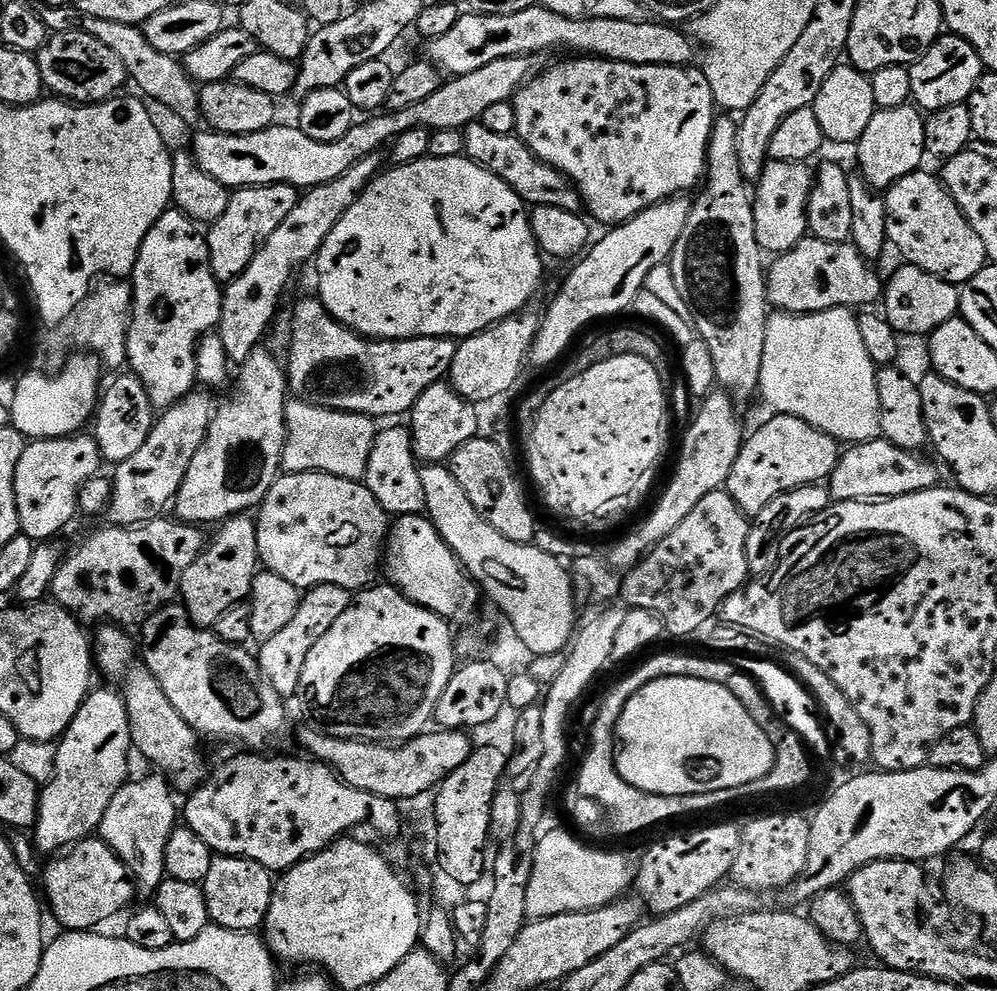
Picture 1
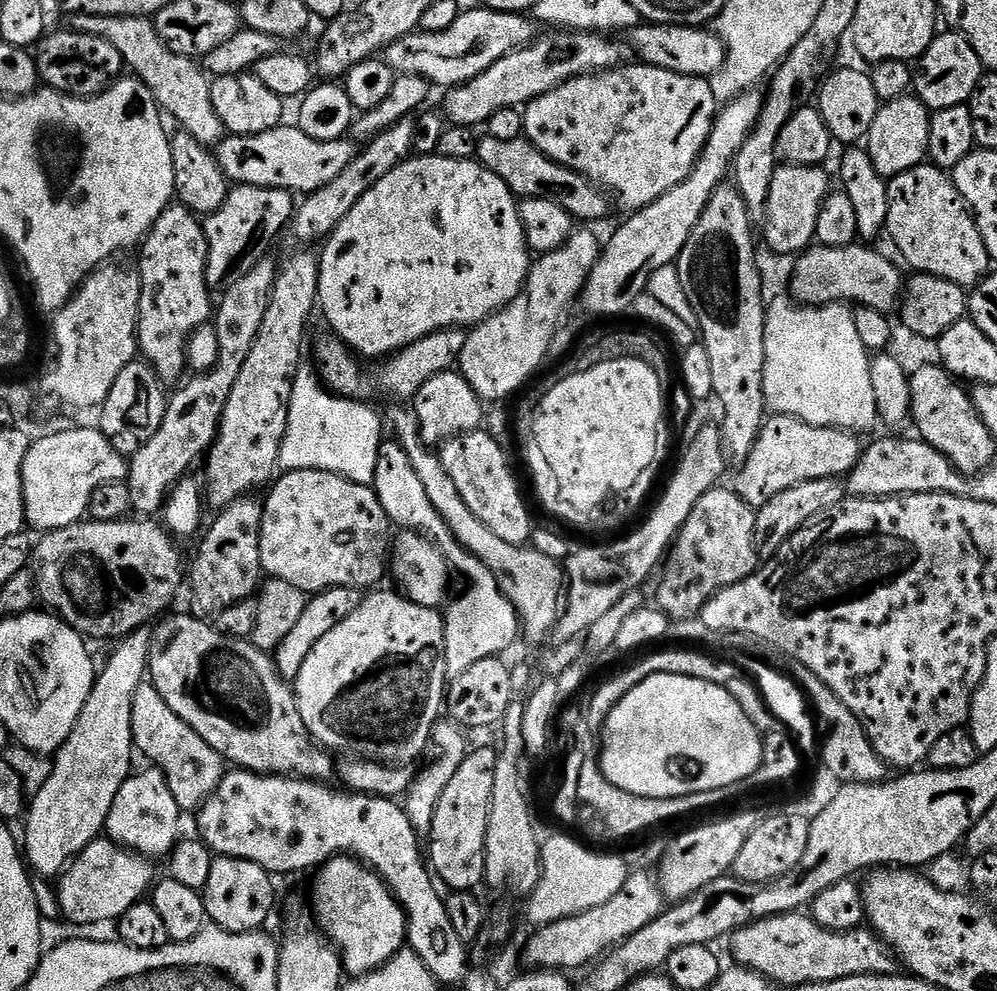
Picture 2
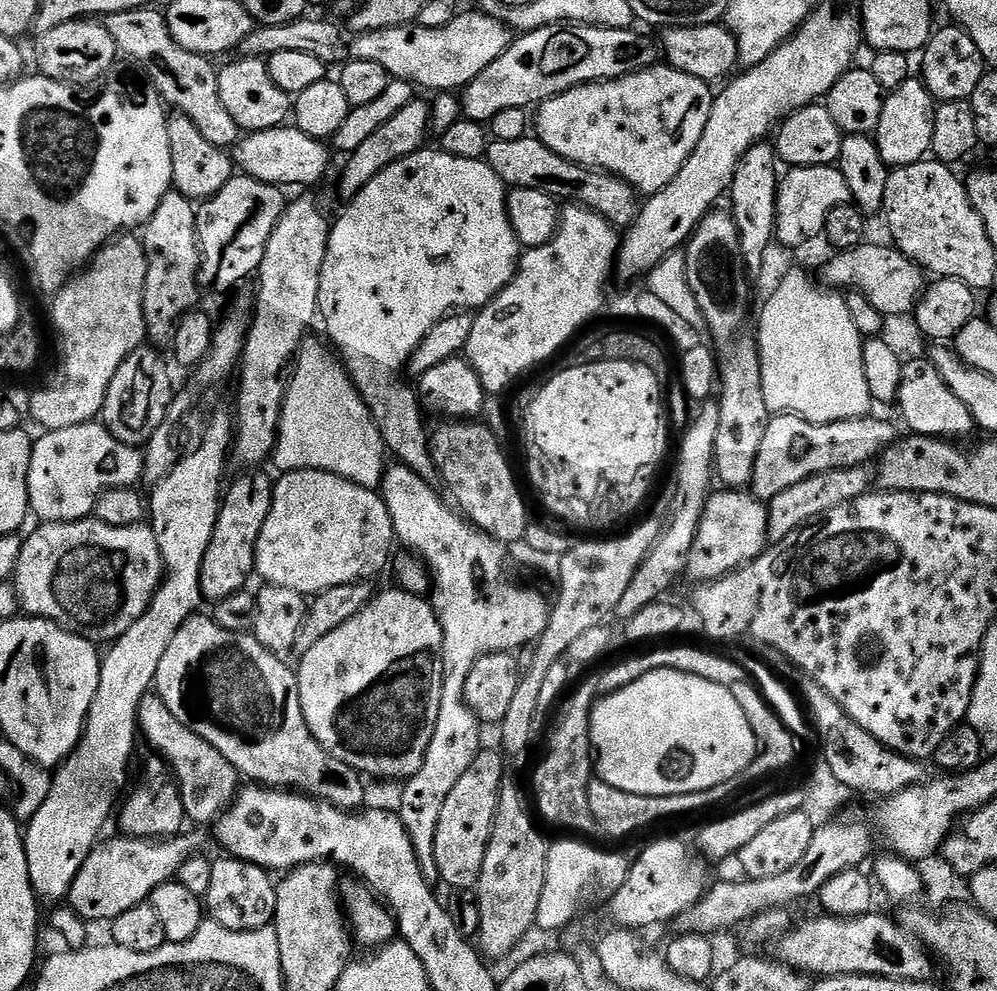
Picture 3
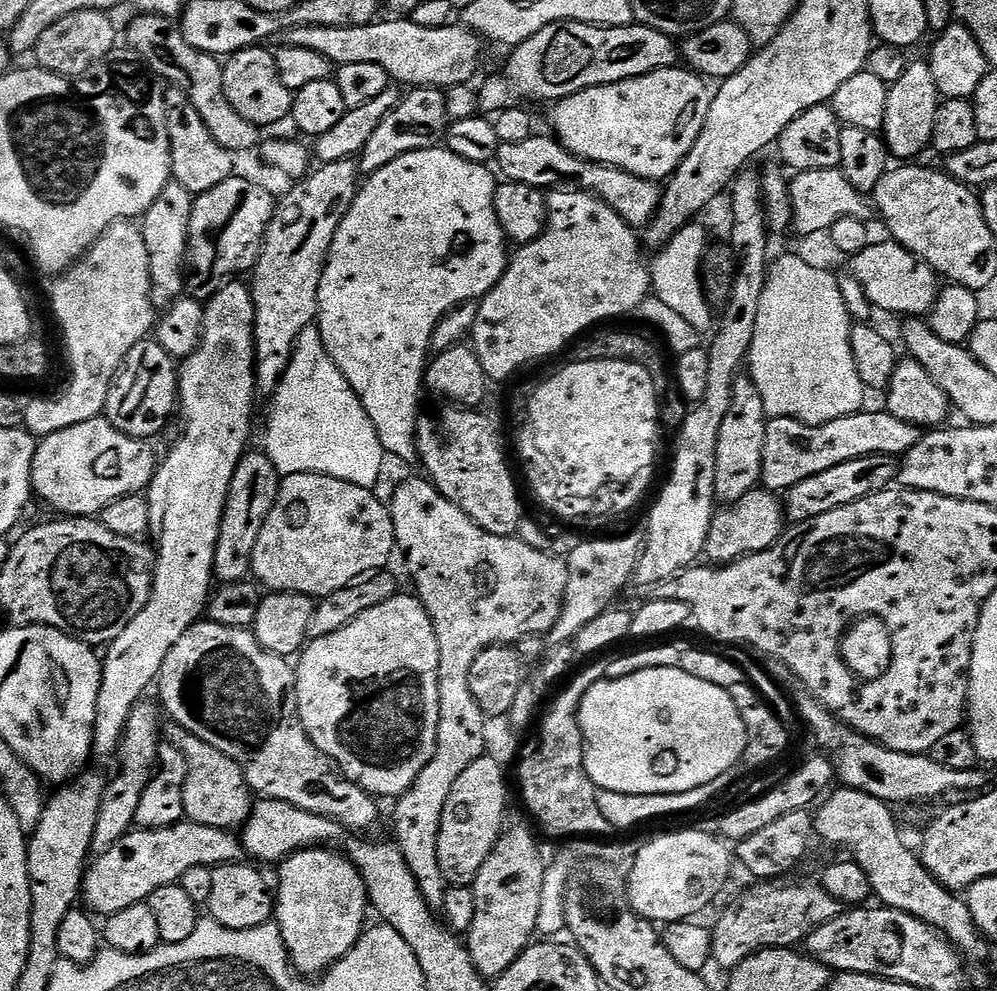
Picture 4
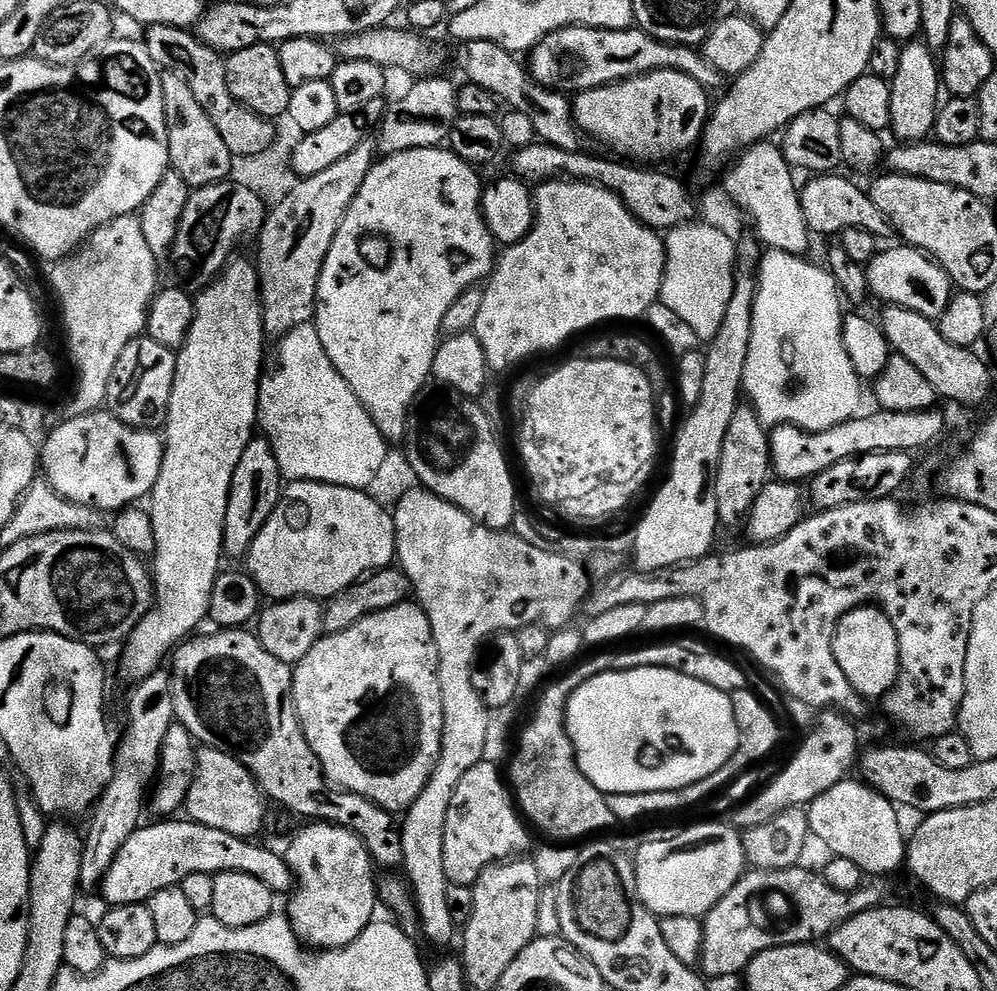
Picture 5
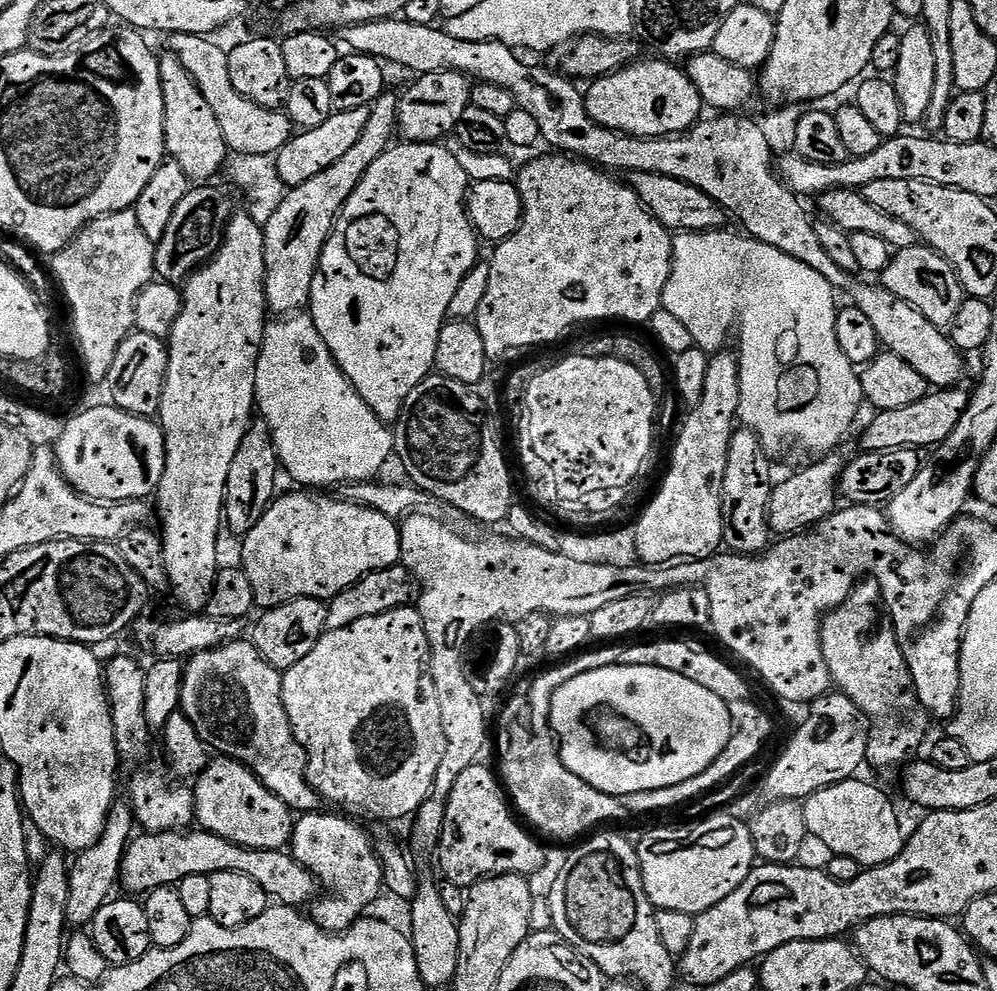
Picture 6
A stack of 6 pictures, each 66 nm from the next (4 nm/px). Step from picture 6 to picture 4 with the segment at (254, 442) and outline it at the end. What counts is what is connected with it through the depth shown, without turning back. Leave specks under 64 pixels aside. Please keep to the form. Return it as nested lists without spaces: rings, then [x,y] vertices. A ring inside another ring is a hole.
[[[249,450],[238,462],[238,470],[234,470],[234,478],[230,482],[222,514],[222,526],[216,543],[214,576],[217,581],[224,584],[239,584],[249,579],[254,546],[258,546],[258,534],[262,534],[262,526],[266,526],[270,510],[274,510],[274,502],[278,502],[281,479],[280,471],[263,451]]]

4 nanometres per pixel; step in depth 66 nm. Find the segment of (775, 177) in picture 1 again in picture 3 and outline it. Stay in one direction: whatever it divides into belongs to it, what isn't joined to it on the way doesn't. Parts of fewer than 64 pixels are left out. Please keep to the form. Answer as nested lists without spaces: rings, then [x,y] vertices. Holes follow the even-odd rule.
[[[827,164],[826,166],[806,166],[805,168],[787,169],[788,173],[783,173],[776,190],[776,235],[774,237],[777,245],[784,248],[800,248],[803,244],[808,244],[811,240],[820,240],[824,235],[826,218],[830,218],[830,210],[838,206],[849,203],[852,195],[850,186],[846,186],[846,178],[842,178],[839,167]]]

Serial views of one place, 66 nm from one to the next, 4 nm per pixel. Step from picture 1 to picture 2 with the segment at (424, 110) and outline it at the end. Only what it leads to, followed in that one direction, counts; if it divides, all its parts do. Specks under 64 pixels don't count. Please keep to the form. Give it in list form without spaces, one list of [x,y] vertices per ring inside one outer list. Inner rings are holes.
[[[575,30],[549,32],[552,32],[549,36],[541,35],[525,48],[518,48],[498,58],[494,66],[482,70],[482,74],[470,78],[466,83],[447,89],[443,93],[444,105],[442,105],[447,123],[475,129],[476,124],[487,125],[488,120],[494,114],[498,114],[498,110],[527,106],[531,100],[554,90],[562,82],[579,76],[591,76],[593,72],[606,72],[610,68],[619,68],[629,63],[629,45],[624,42],[619,44],[614,40],[616,38]],[[281,126],[253,136],[225,135],[215,145],[216,160],[237,185],[249,184],[263,188],[285,188],[293,194],[307,194],[334,182],[350,162],[354,162],[358,151],[357,141],[351,138],[338,140],[315,140],[298,126]]]

